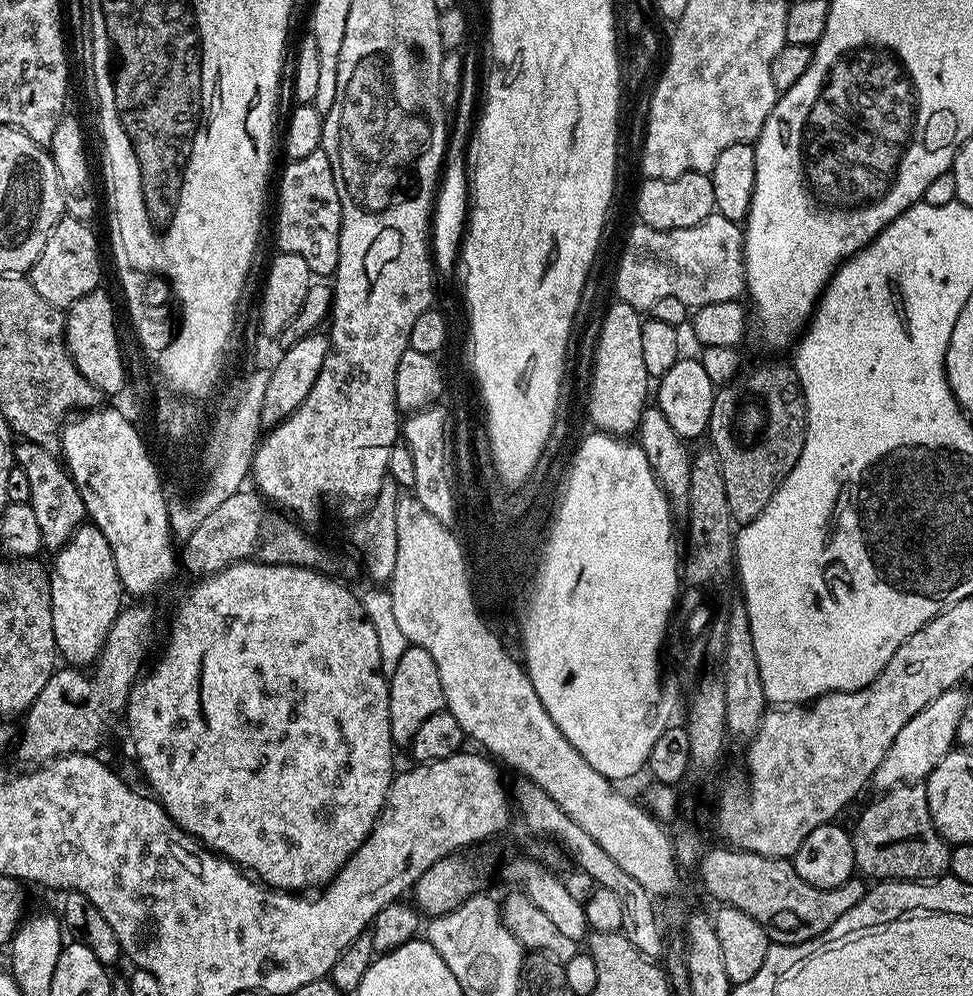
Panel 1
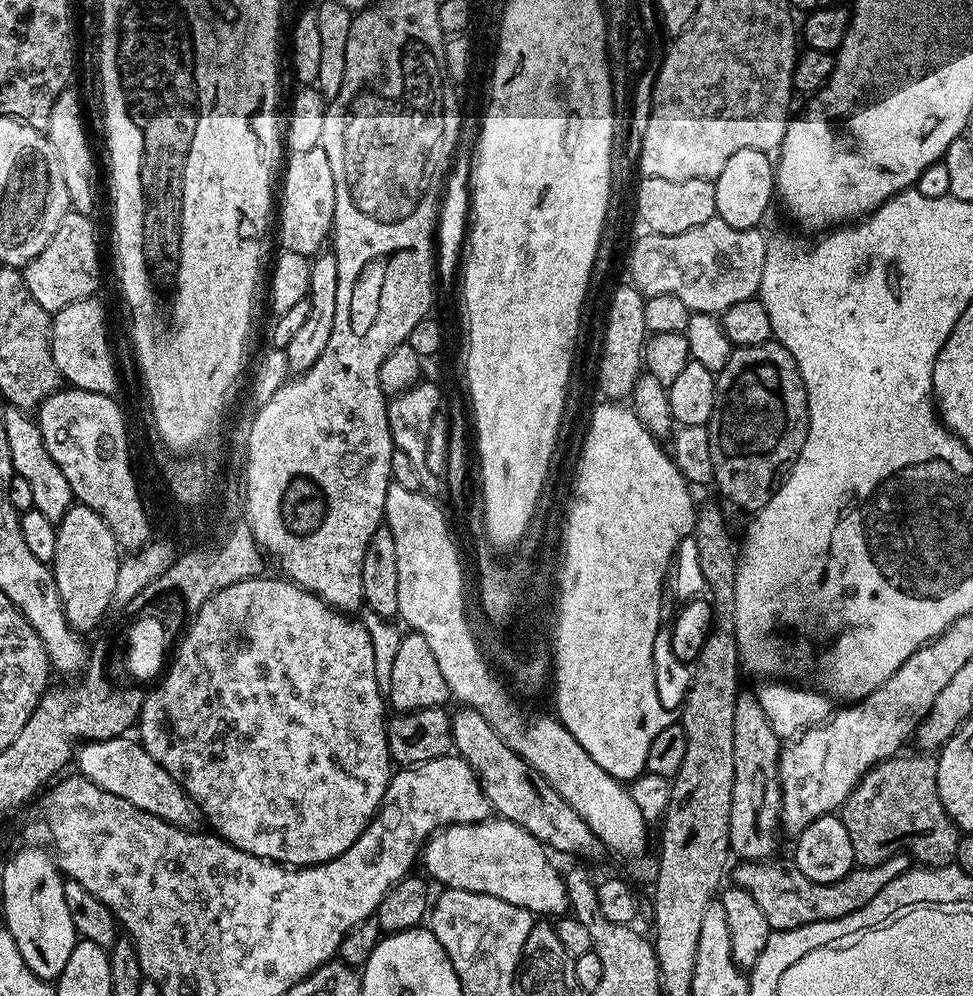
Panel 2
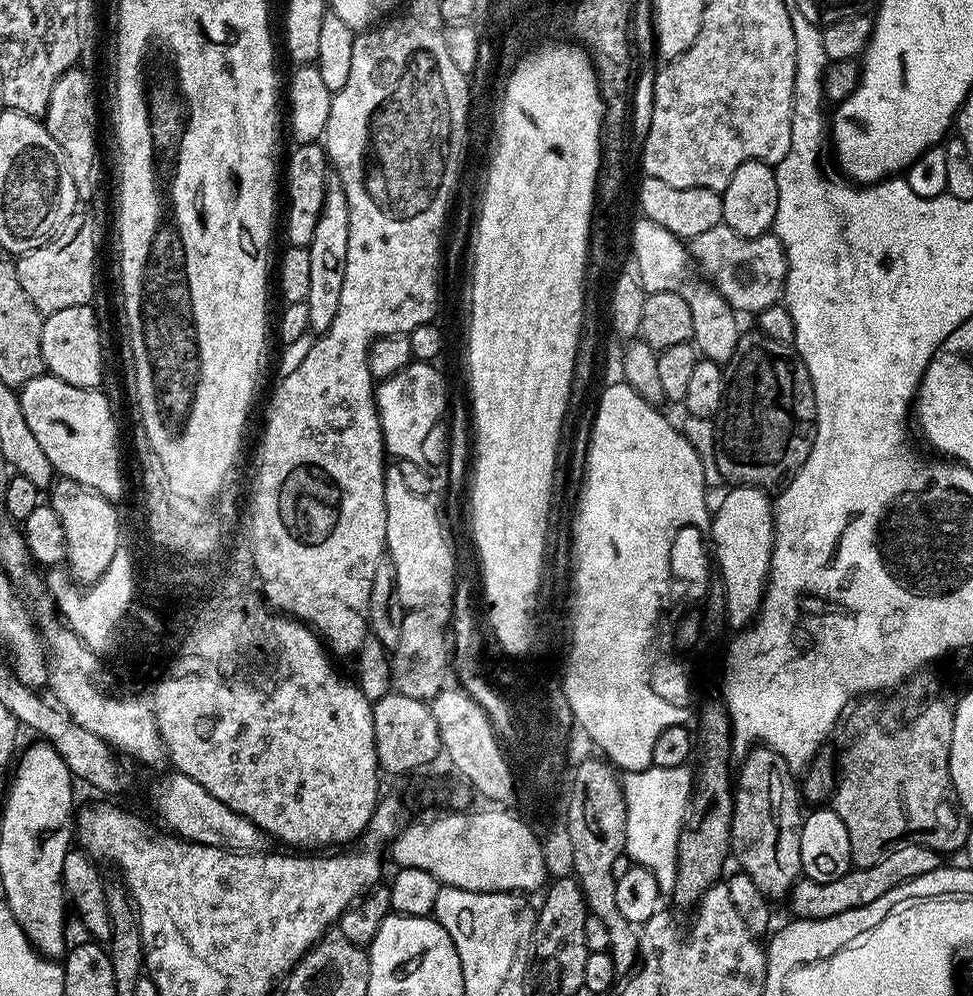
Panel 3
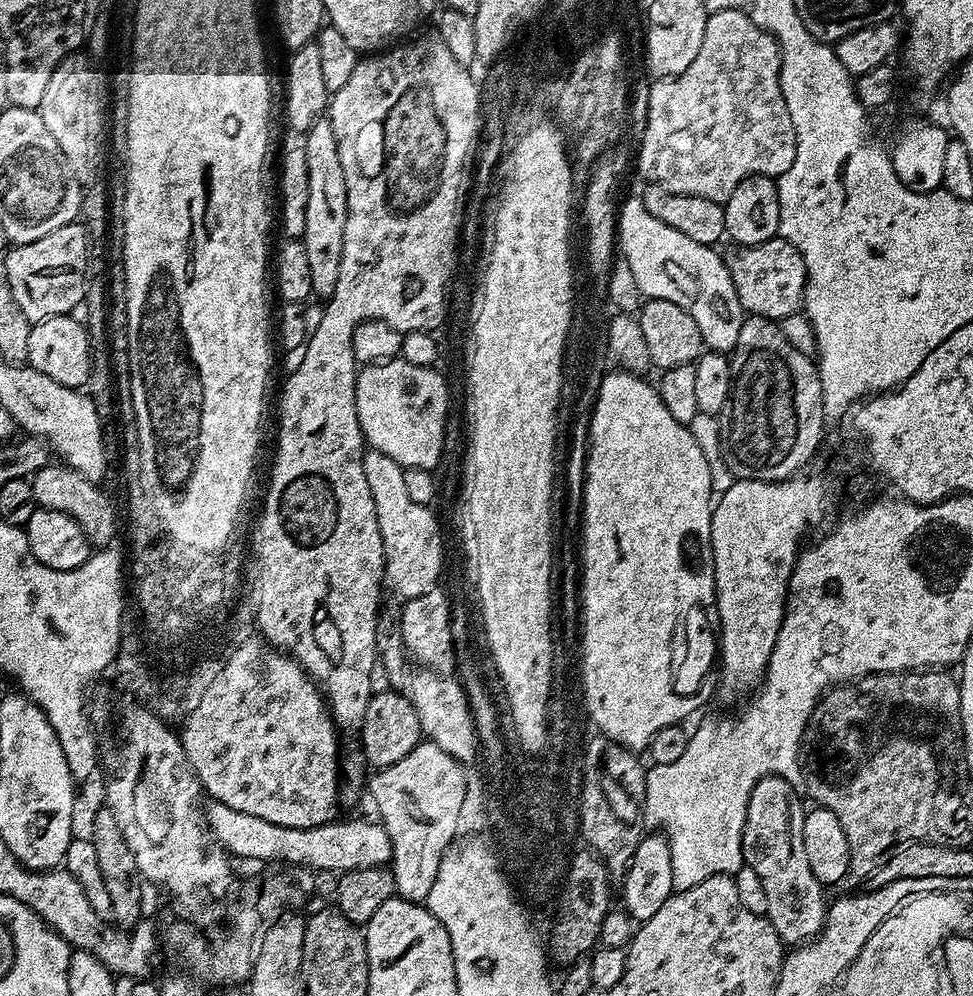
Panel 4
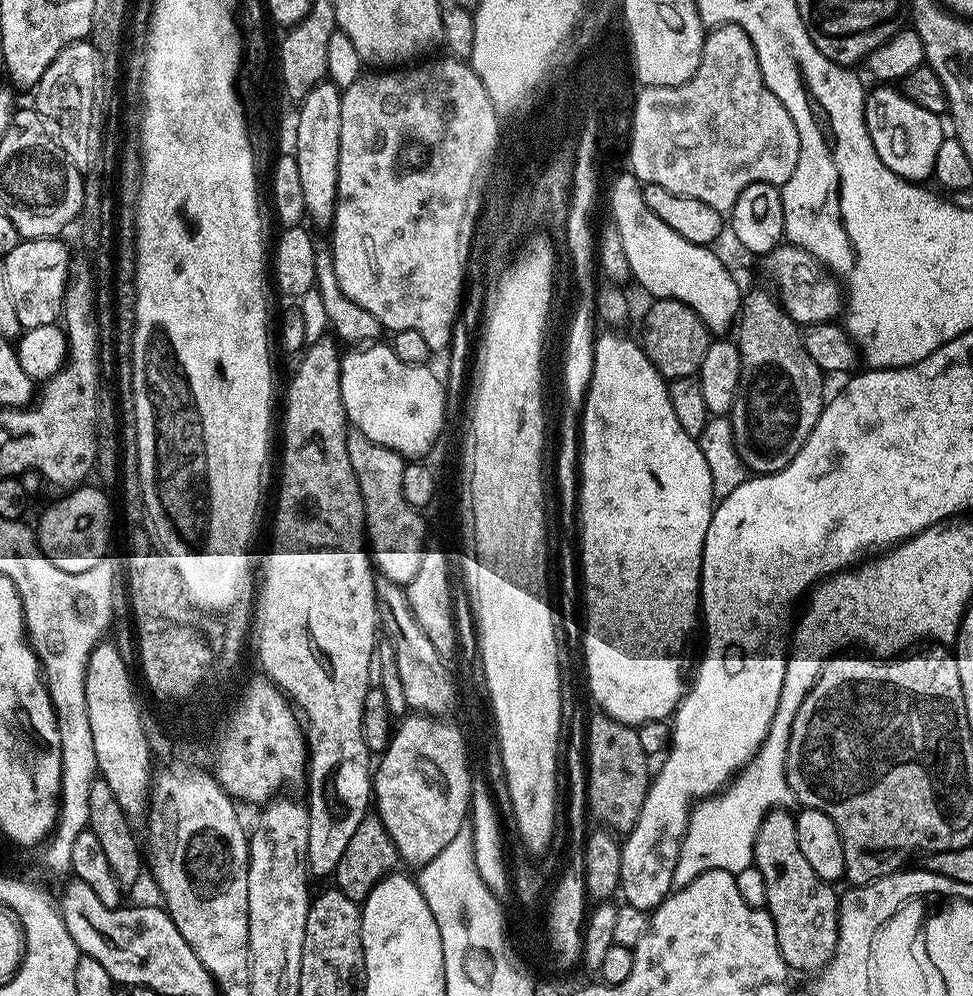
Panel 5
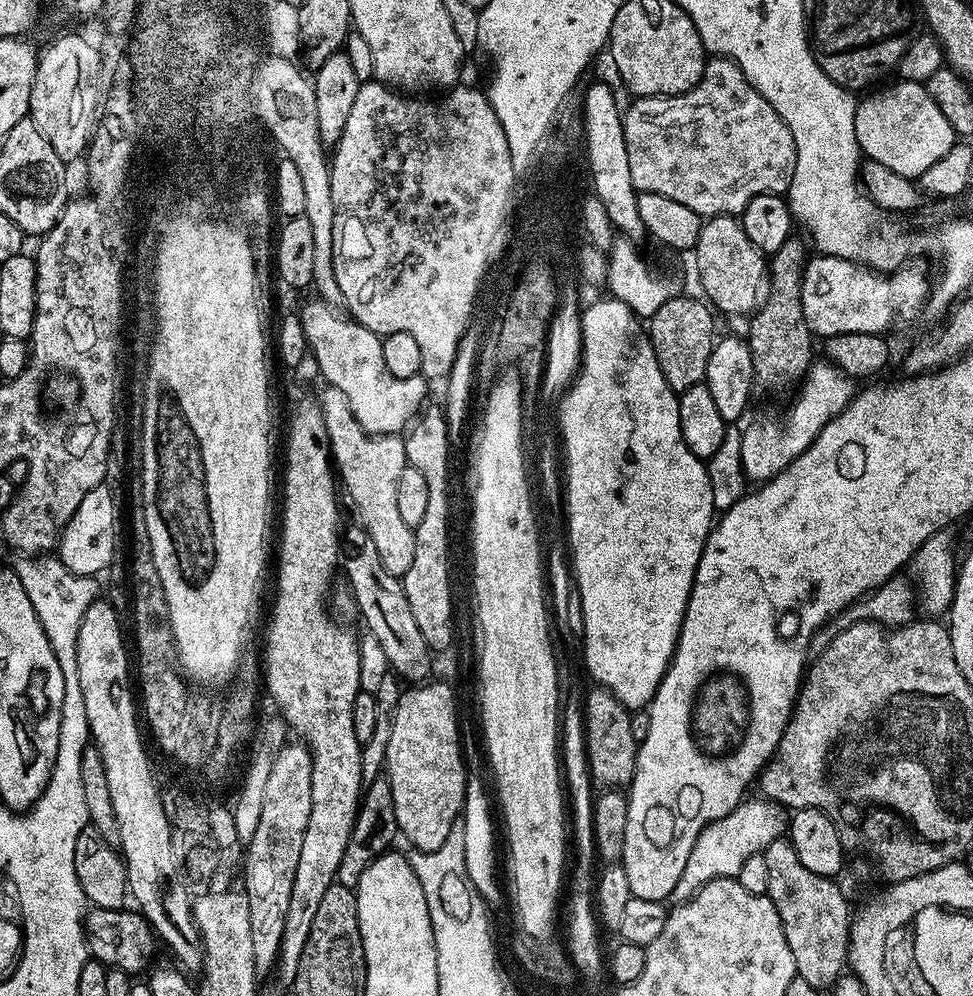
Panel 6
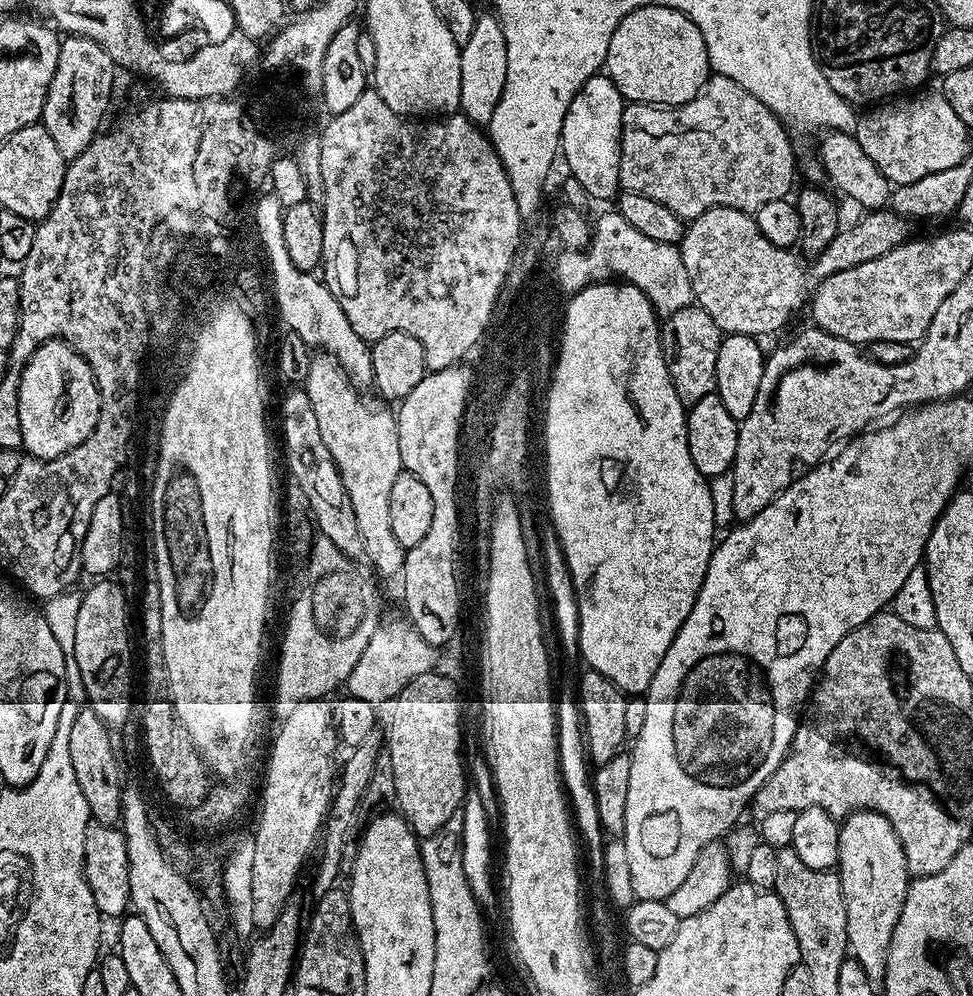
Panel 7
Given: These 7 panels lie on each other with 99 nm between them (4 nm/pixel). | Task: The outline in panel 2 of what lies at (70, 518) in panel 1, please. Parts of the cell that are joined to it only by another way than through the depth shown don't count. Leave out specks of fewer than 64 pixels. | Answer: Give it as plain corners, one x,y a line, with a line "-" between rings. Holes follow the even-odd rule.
11,406
3,409
2,423
6,426
6,443
10,445
10,458
12,459
13,473
26,478
26,483
32,488
34,497
34,510
46,515
52,523
59,523
74,503
70,490
70,482
66,482
66,474
58,470
58,462
50,458
50,450
46,450
46,442
42,442
40,425
32,420
23,408

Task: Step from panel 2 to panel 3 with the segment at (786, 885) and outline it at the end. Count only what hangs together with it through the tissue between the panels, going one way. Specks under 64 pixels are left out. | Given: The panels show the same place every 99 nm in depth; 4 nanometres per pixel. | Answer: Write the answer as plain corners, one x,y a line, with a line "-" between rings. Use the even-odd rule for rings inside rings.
899,843
874,866
853,866
849,872
842,874
842,878
834,878
834,882
814,882
807,878
797,880
790,893
793,912
791,915
798,920
817,920
834,918
834,914
843,914
846,910
870,908
874,902
878,902
878,898
882,898
882,894
922,874
930,874
941,866
941,853
935,852
930,846

